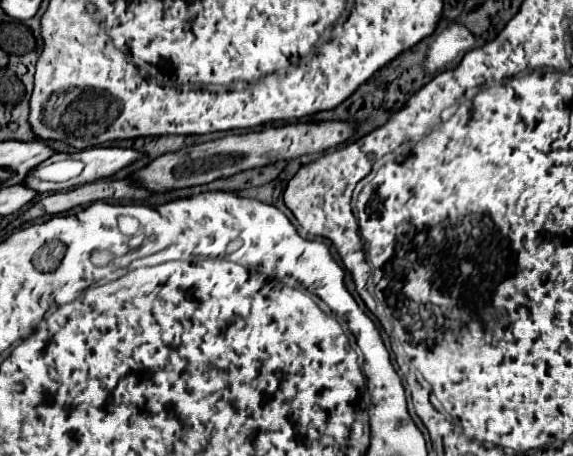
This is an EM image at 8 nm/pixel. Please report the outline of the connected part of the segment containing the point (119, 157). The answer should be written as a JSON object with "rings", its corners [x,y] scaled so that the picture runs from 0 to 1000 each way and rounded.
{"rings":[[[152,325],[152,329],[141,329],[141,333],[127,333],[127,338],[117,338],[117,346],[127,346],[127,351],[141,351],[148,360],[145,377],[127,390],[127,395],[117,395],[117,399],[106,399],[106,404],[92,404],[92,399],[65,399],[72,412],[72,421],[103,421],[103,417],[120,417],[120,412],[131,412],[131,408],[141,408],[141,404],[155,404],[155,399],[166,399],[173,390],[187,390],[194,382],[201,382],[204,373],[225,364],[229,355],[243,351],[246,338],[232,325]]]}

